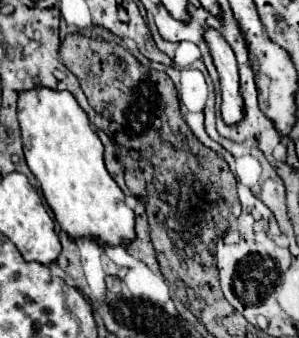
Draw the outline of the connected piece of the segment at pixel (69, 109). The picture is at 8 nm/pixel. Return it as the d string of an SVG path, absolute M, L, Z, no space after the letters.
M36 87L30 91L20 91L18 95L18 123L22 131L24 155L30 171L42 185L46 203L56 215L60 227L72 237L94 237L100 243L118 245L134 239L134 213L124 203L124 193L110 177L104 167L104 145L96 131L90 127L88 115L78 105L78 101L68 91L54 91L50 87Z

